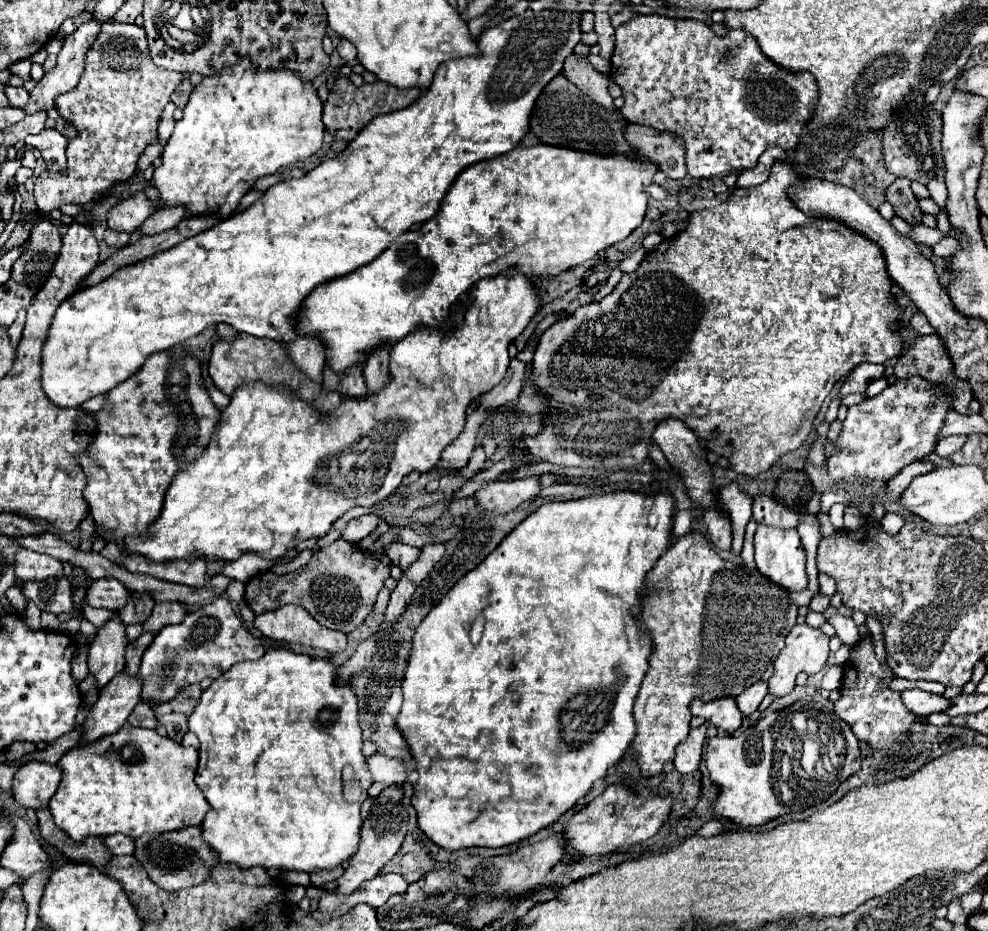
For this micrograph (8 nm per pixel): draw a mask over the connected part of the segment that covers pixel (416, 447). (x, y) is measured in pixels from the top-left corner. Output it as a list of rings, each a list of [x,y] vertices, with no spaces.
[[[512,270],[508,276],[494,276],[494,278],[486,278],[480,280],[472,290],[470,296],[474,298],[470,306],[458,306],[454,310],[454,328],[450,332],[436,332],[430,328],[420,328],[414,334],[408,334],[404,340],[400,340],[398,344],[394,344],[394,348],[390,350],[390,382],[386,384],[386,388],[374,396],[368,398],[344,398],[342,404],[334,410],[334,414],[330,416],[318,416],[306,402],[302,402],[300,398],[296,398],[292,392],[284,390],[284,388],[270,388],[270,386],[262,386],[262,382],[252,382],[246,384],[242,388],[238,388],[228,404],[226,410],[222,410],[222,418],[216,426],[214,438],[210,440],[210,446],[206,448],[206,452],[192,462],[186,470],[182,470],[172,486],[166,492],[164,498],[164,506],[160,516],[148,526],[146,534],[142,536],[128,536],[124,538],[124,552],[128,554],[140,554],[152,562],[172,562],[172,560],[196,560],[196,558],[204,558],[204,560],[224,560],[224,562],[232,562],[238,560],[240,554],[252,552],[258,554],[266,560],[276,560],[282,558],[288,550],[296,548],[298,542],[308,540],[308,538],[322,538],[328,534],[328,530],[332,528],[332,524],[350,508],[354,506],[372,506],[384,498],[388,498],[400,484],[402,478],[408,476],[412,470],[418,472],[428,472],[436,466],[436,462],[440,460],[442,450],[458,438],[458,434],[464,430],[464,422],[466,422],[466,410],[470,406],[470,402],[480,396],[482,392],[488,392],[490,388],[494,388],[506,374],[508,370],[508,344],[522,334],[522,330],[528,326],[528,322],[532,320],[532,316],[536,314],[538,306],[540,306],[540,298],[538,292],[534,288],[534,284],[530,280],[526,280],[522,274],[518,274],[516,270]]]

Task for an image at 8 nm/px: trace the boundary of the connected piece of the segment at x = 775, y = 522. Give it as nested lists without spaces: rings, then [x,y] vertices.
[[[766,496],[754,500],[752,518],[756,520],[756,524],[764,524],[764,526],[776,526],[776,528],[796,528],[798,526],[798,512]]]

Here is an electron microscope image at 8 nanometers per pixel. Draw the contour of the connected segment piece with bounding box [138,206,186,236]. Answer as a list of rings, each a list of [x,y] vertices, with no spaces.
[[[162,208],[158,212],[154,212],[154,216],[150,216],[150,220],[146,220],[146,224],[142,224],[142,228],[138,228],[140,234],[144,236],[152,236],[152,234],[160,234],[164,230],[174,228],[182,218],[186,216],[186,208]]]

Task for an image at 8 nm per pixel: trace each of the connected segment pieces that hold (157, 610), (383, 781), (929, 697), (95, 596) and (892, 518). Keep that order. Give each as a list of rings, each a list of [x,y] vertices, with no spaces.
[[[160,602],[154,606],[150,618],[142,624],[142,628],[146,632],[160,632],[164,626],[168,624],[178,624],[182,622],[186,616],[186,608],[180,602]]]
[[[372,754],[370,758],[366,758],[366,764],[374,776],[374,784],[368,790],[368,796],[372,798],[386,788],[402,786],[406,782],[406,770],[400,760],[392,760],[382,754]]]
[[[904,690],[902,704],[906,704],[906,708],[916,716],[928,716],[932,712],[944,712],[950,706],[950,700],[940,694],[928,694],[922,690]]]
[[[100,578],[94,580],[94,584],[86,592],[86,602],[94,608],[106,608],[112,612],[118,612],[126,606],[128,596],[132,592],[114,578]]]
[[[888,512],[880,520],[880,526],[882,526],[882,530],[886,530],[886,534],[898,534],[900,528],[902,528],[902,518],[896,516],[896,514],[892,514],[892,512]]]

